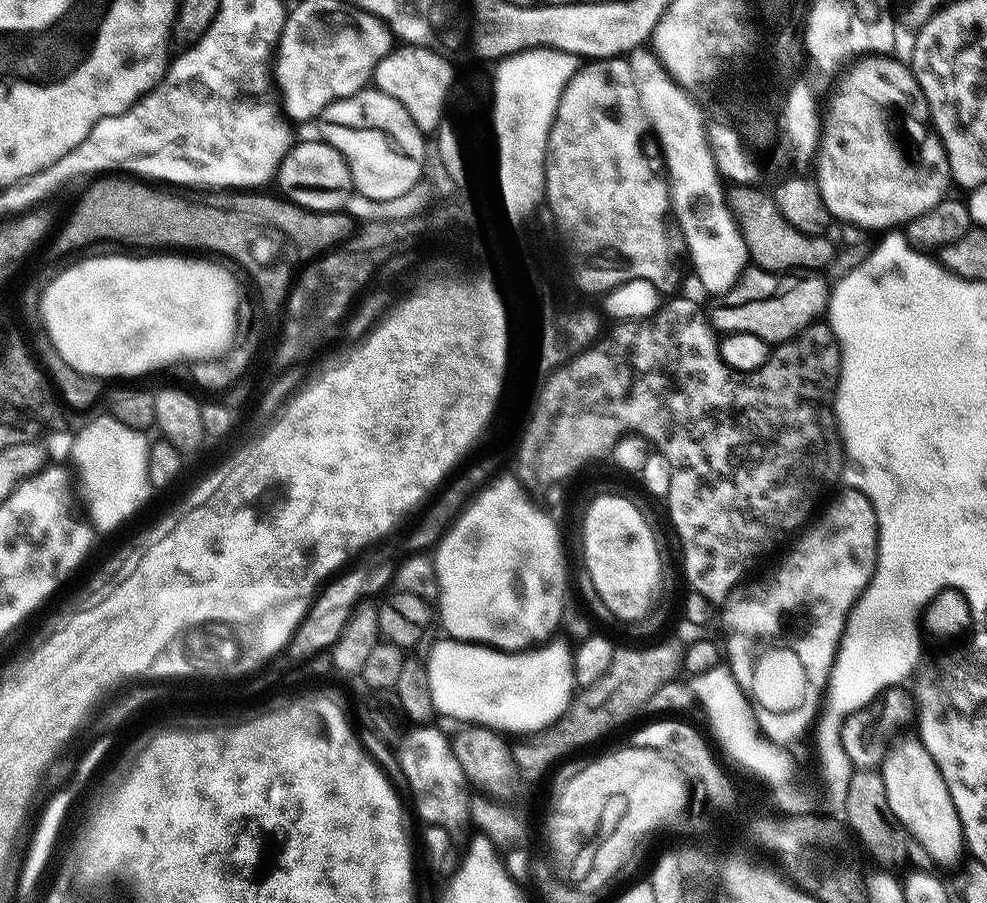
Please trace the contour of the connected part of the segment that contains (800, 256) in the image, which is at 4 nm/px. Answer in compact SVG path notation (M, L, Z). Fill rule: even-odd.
M736 186L730 192L732 211L736 213L736 220L740 223L740 231L744 235L751 263L753 265L757 264L760 268L765 268L765 270L760 270L768 274L776 274L772 272L792 272L795 268L804 268L800 270L827 269L828 263L838 253L838 245L836 246L835 242L831 240L831 235L811 236L810 234L802 234L802 230L794 230L794 226L790 226L790 222L786 222L786 218L782 218L775 199L769 193L767 196L766 193L759 192L758 189L759 187L756 186Z

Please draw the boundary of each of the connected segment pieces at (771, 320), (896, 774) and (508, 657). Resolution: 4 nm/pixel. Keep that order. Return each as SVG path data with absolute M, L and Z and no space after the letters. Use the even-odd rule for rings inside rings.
M804 274L801 275L804 276L801 280L792 280L789 284L778 285L777 288L772 281L775 279L768 278L768 281L764 281L765 277L760 276L754 277L753 280L745 279L732 289L730 298L715 301L720 307L720 314L711 321L717 333L754 334L757 338L765 340L769 346L775 346L792 340L799 332L817 323L827 313L830 284L823 275Z
M915 735L896 740L885 751L882 775L886 782L886 798L894 810L897 825L903 826L936 860L952 860L965 849L964 831L954 810L950 790L942 782L942 774L930 758L926 746ZM905 824L905 825L904 825Z
M443 638L432 648L432 653L426 656L426 667L428 669L428 677L430 678L430 690L434 698L434 706L437 713L442 717L449 716L452 720L464 720L465 725L481 725L486 728L499 730L501 733L506 732L520 732L516 734L531 734L534 732L541 732L542 729L548 728L555 720L559 720L567 710L569 704L574 699L574 689L577 687L575 676L572 675L572 654L573 649L567 648L564 644L556 644L557 642L548 642L543 646L535 647L533 650L521 650L519 652L509 652L491 646L485 646L467 640L458 640L455 638Z

